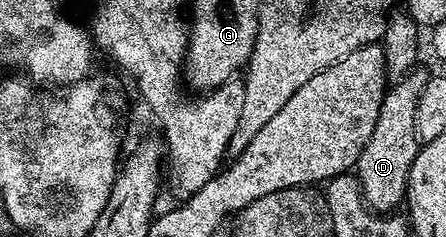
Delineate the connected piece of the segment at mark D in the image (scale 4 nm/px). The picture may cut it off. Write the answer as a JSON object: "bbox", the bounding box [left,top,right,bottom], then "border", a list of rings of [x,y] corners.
{"bbox":[353,68,428,216],"border":[[[415,68],[404,78],[388,85],[383,95],[381,112],[377,112],[377,124],[373,124],[373,136],[369,136],[369,144],[356,160],[353,173],[359,180],[359,191],[369,209],[384,216],[404,205],[407,196],[407,181],[413,168],[413,160],[419,155],[421,145],[417,136],[417,100],[425,88],[428,71]]]}

